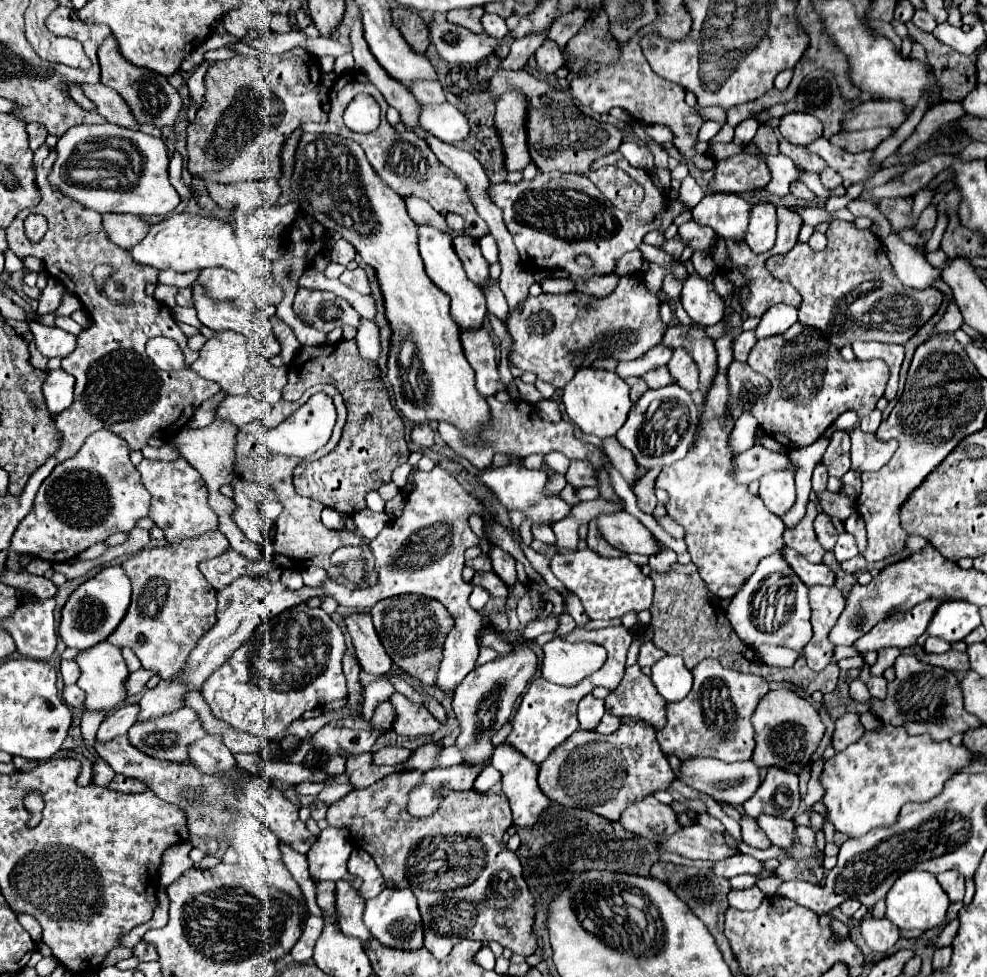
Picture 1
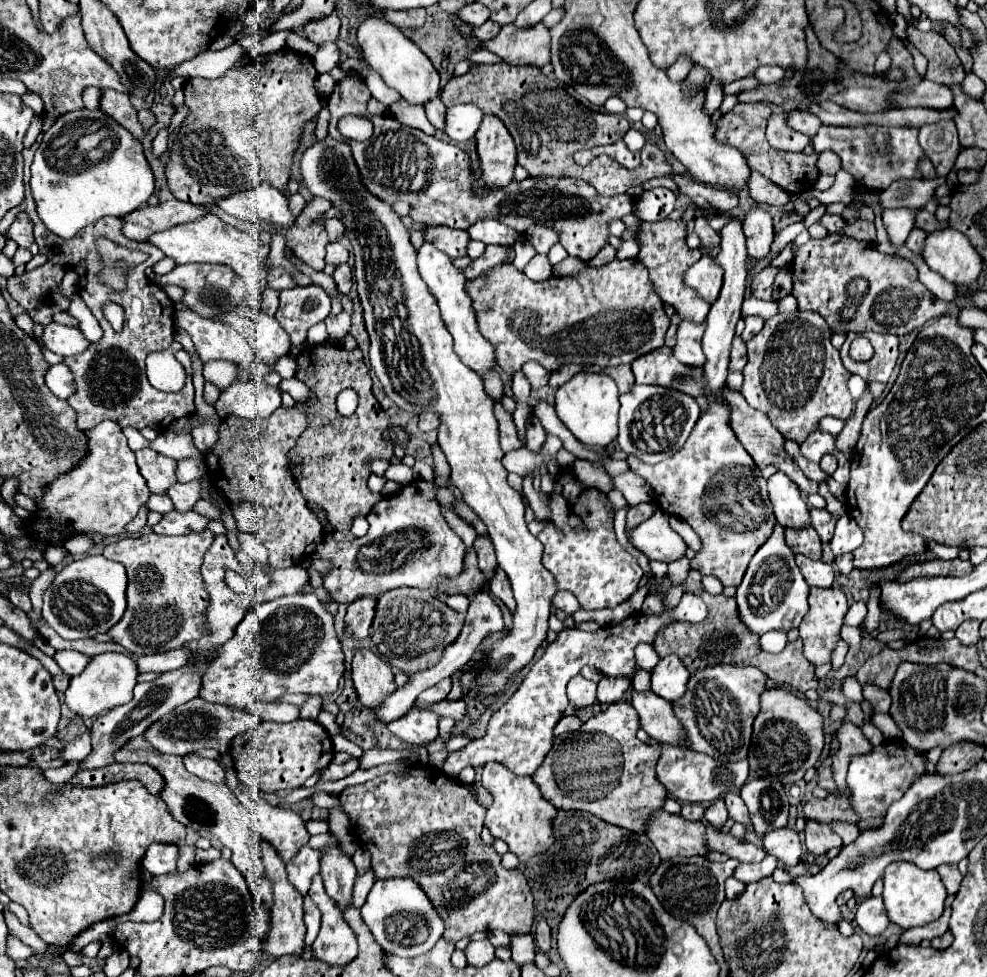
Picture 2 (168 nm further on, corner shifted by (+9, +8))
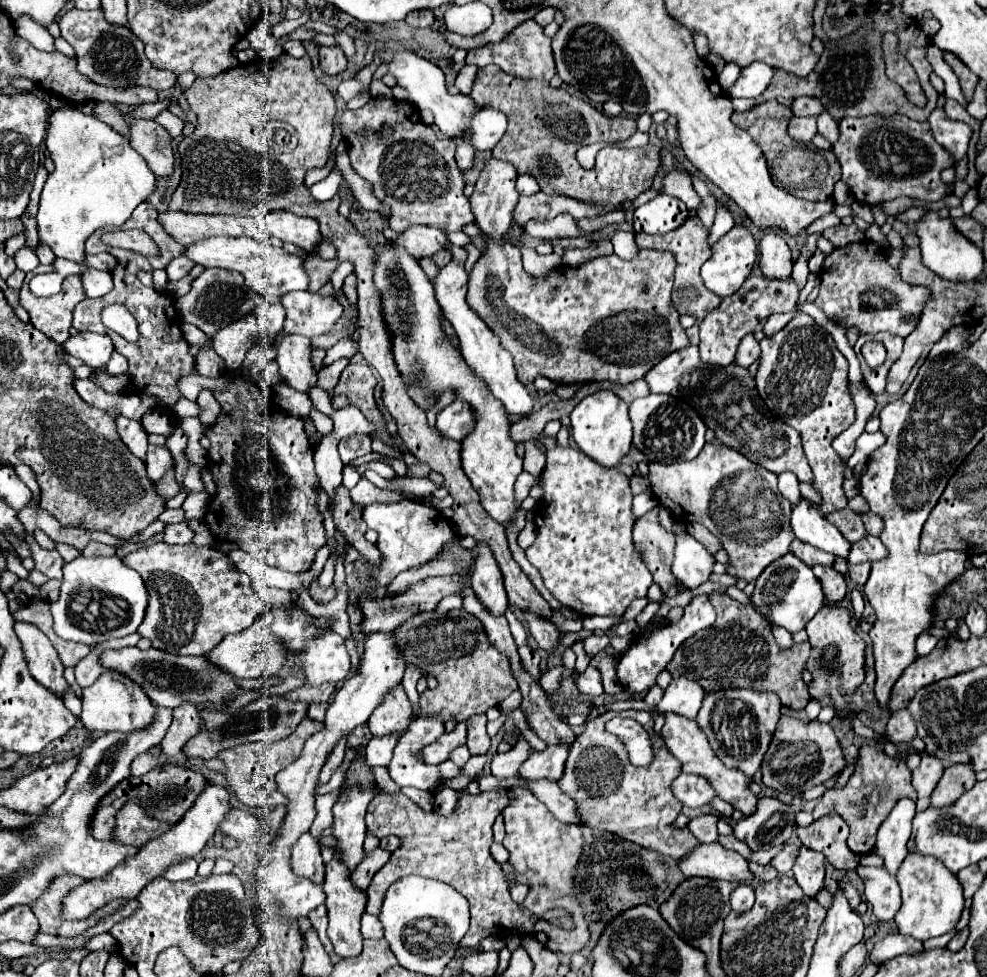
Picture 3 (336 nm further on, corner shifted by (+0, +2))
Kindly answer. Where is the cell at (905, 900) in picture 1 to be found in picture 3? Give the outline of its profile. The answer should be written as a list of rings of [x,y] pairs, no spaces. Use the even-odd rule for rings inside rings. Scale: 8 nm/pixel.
[[[909,852],[897,872],[897,882],[901,886],[903,904],[895,916],[895,924],[901,934],[913,936],[921,942],[941,936],[955,928],[963,912],[963,888],[957,876],[935,856],[925,856],[919,852]]]

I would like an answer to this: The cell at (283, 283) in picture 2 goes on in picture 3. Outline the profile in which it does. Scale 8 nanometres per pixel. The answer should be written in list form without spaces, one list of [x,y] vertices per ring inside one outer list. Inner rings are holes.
[[[309,254],[305,260],[305,270],[311,278],[309,292],[319,292],[331,280],[335,268],[337,268],[337,260],[323,260],[317,254]]]

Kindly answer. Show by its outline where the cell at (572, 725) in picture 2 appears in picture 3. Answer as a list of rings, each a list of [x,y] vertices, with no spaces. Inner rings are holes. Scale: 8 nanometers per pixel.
[[[547,746],[547,750],[543,752],[531,752],[529,758],[521,764],[519,776],[527,780],[547,778],[551,782],[559,782],[563,776],[567,754],[569,752],[565,750],[565,746]]]

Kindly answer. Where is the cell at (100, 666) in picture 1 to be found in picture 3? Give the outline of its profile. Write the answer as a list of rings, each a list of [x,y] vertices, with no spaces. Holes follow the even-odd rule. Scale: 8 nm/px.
[[[105,670],[99,680],[83,690],[83,712],[81,722],[85,730],[91,732],[139,732],[151,726],[155,718],[155,706],[145,698],[145,692],[129,678],[121,678],[121,674],[113,674]]]

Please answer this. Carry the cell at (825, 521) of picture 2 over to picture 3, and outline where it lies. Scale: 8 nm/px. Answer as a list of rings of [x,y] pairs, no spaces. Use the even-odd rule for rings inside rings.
[[[849,506],[835,510],[835,512],[827,514],[825,518],[831,524],[835,524],[841,530],[841,534],[845,534],[845,538],[849,538],[849,542],[859,542],[867,536],[867,530],[863,528],[863,522],[861,522],[861,514],[853,512]]]

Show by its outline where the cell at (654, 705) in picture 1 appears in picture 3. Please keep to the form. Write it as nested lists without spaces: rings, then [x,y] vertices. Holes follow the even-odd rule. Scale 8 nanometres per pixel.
[[[667,714],[667,720],[665,720],[665,726],[661,730],[663,734],[663,740],[665,740],[665,746],[669,748],[669,752],[681,760],[683,764],[683,772],[685,774],[697,774],[697,776],[703,776],[709,780],[709,784],[713,786],[713,790],[717,792],[717,796],[725,802],[729,802],[735,810],[741,810],[745,816],[753,814],[755,806],[757,806],[757,796],[751,792],[749,784],[751,784],[751,776],[745,776],[741,774],[741,770],[733,770],[733,768],[727,768],[719,758],[717,754],[713,752],[713,748],[709,746],[709,740],[707,736],[703,734],[703,730],[695,724],[695,722],[689,722],[687,718],[681,718],[677,714]]]

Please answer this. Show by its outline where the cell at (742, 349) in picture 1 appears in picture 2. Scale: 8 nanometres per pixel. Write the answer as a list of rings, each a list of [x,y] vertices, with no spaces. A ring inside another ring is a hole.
[[[750,316],[750,318],[746,318],[744,320],[746,322],[746,328],[744,328],[744,332],[742,332],[742,340],[744,342],[748,342],[752,336],[756,336],[760,330],[762,330],[762,326],[764,326],[764,320],[762,318],[758,318],[758,316]]]

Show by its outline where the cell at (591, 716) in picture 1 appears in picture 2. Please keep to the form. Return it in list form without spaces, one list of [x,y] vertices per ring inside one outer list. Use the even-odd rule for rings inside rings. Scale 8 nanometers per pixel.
[[[580,674],[568,682],[568,698],[576,708],[590,708],[596,702],[596,682],[582,678]]]

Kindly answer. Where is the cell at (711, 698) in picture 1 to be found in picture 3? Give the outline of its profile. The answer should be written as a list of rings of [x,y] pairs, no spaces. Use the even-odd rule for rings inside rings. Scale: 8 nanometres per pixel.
[[[725,690],[707,694],[703,706],[697,714],[699,728],[707,734],[719,760],[729,766],[753,776],[771,744],[775,726],[781,716],[781,702],[773,692],[755,692],[755,690]]]

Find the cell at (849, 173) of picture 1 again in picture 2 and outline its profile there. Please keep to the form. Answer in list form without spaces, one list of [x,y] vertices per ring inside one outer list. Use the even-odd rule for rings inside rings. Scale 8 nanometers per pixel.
[[[822,126],[816,136],[812,136],[814,152],[832,150],[840,156],[842,168],[848,170],[860,186],[874,188],[878,192],[886,190],[894,180],[900,178],[922,178],[916,170],[918,160],[924,156],[918,140],[916,128],[836,128]]]

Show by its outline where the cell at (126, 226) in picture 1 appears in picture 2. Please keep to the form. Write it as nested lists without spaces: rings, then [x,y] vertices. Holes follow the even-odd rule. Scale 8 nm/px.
[[[168,200],[158,206],[146,206],[130,212],[122,218],[122,234],[128,240],[142,242],[150,236],[150,232],[158,232],[160,228],[186,224],[206,214],[202,206],[180,202],[180,200]]]

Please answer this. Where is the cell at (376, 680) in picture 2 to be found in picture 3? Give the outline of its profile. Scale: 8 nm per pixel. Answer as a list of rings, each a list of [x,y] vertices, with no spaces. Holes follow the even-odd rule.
[[[397,686],[397,690],[389,690],[389,698],[385,698],[379,710],[373,712],[373,718],[369,718],[369,730],[375,738],[379,738],[395,732],[405,732],[411,722],[413,706],[403,686]]]

